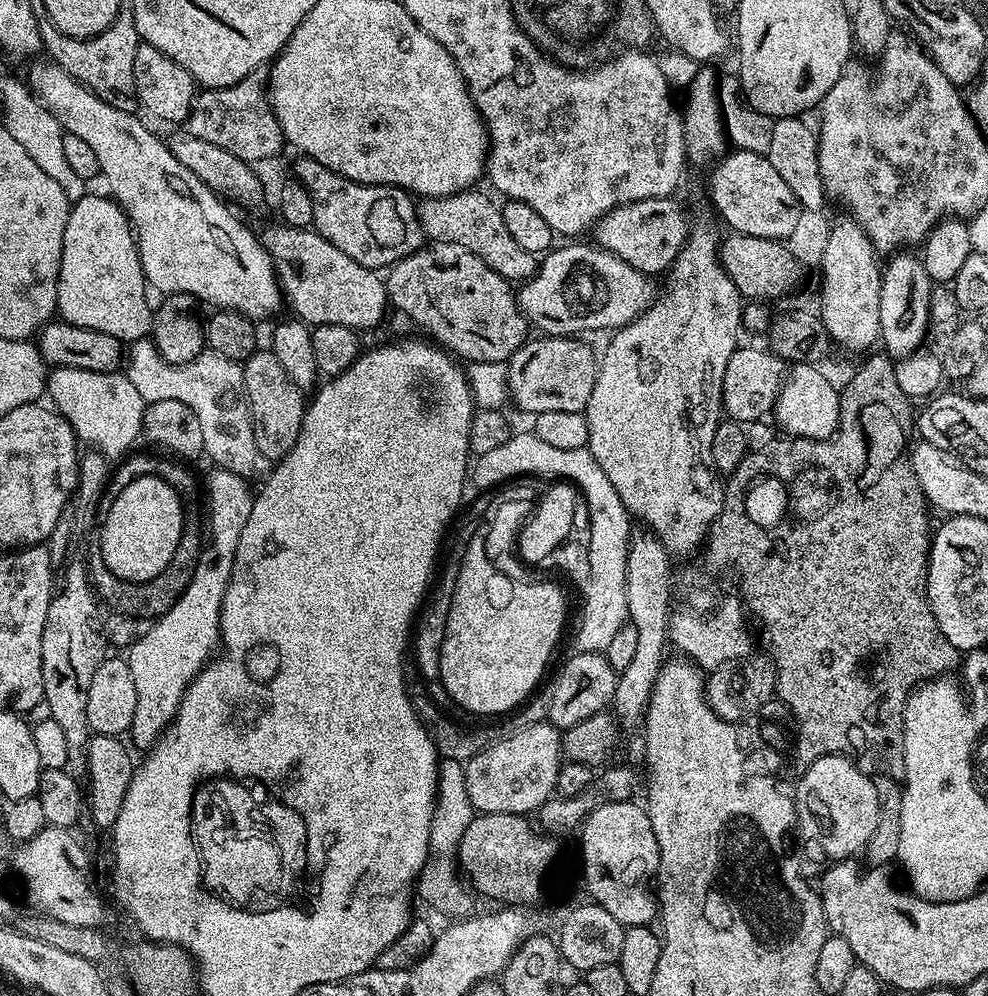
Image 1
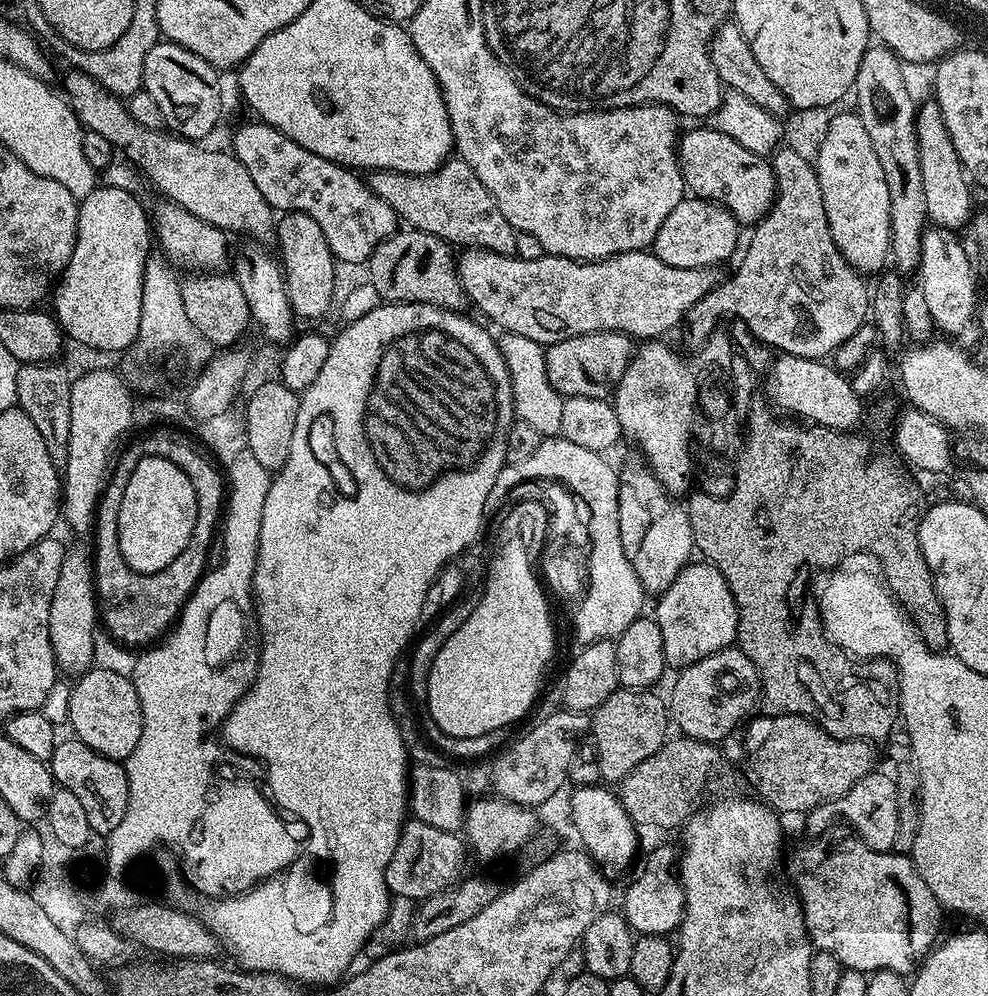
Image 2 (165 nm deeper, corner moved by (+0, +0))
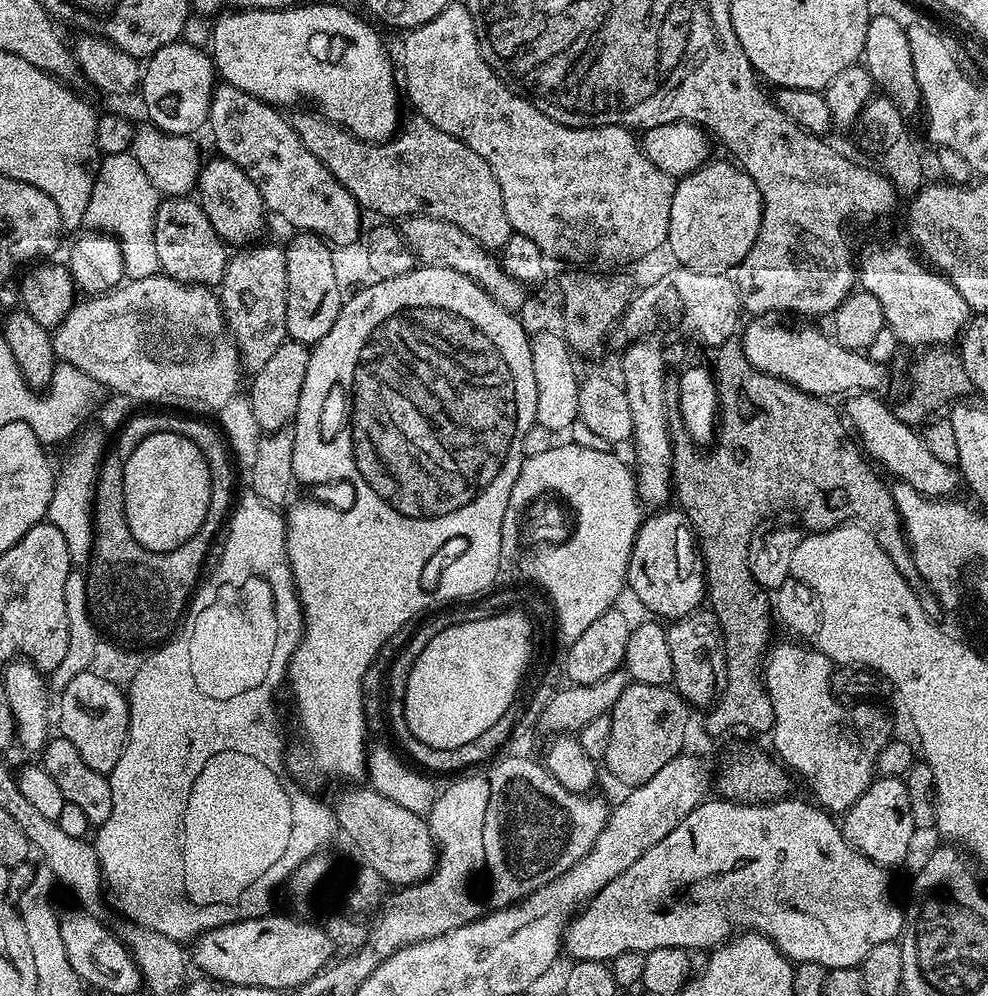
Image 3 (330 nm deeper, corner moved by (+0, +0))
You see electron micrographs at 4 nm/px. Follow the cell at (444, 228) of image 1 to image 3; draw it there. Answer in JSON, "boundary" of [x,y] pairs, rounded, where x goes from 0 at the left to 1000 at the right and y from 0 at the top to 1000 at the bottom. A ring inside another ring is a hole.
{"boundary":[[[316,112],[297,115],[296,128],[306,139],[310,151],[314,151],[314,155],[318,155],[318,159],[322,159],[322,163],[354,191],[369,214],[382,213],[385,219],[434,217],[460,223],[464,231],[476,235],[476,239],[495,251],[505,251],[512,239],[518,237],[508,191],[496,167],[492,167],[476,147],[451,135],[451,131],[443,131],[443,127],[429,116],[417,114],[414,120],[412,117],[406,123],[396,141],[377,145],[373,141],[355,137]]]}

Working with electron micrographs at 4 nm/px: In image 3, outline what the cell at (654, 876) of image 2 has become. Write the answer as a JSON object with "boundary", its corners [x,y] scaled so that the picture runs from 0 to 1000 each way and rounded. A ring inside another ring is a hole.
{"boundary":[[[795,801],[776,807],[746,807],[744,803],[721,802],[714,802],[712,807],[698,813],[698,817],[694,817],[694,821],[690,821],[690,825],[686,825],[686,829],[682,829],[682,833],[678,833],[678,837],[674,837],[674,841],[670,841],[670,845],[666,845],[666,849],[658,849],[658,853],[654,853],[654,857],[650,857],[650,861],[646,861],[646,865],[642,865],[642,869],[638,869],[638,873],[630,873],[630,878],[626,878],[626,882],[621,882],[621,886],[612,890],[601,903],[596,904],[580,920],[569,945],[570,955],[576,956],[580,965],[610,964],[618,966],[621,961],[631,956],[654,957],[670,950],[721,954],[738,943],[737,928],[739,931],[745,932],[741,934],[768,936],[776,944],[782,944],[788,956],[806,968],[828,966],[836,973],[867,971],[877,962],[877,958],[881,958],[881,954],[885,954],[885,950],[893,950],[893,946],[898,944],[910,945],[912,943],[917,927],[917,916],[912,905],[910,908],[906,898],[903,897],[903,888],[899,885],[898,878],[895,877],[898,874],[892,868],[886,867],[881,861],[877,861],[871,855],[860,851],[850,835],[849,826],[835,812],[817,802],[814,804]]]}

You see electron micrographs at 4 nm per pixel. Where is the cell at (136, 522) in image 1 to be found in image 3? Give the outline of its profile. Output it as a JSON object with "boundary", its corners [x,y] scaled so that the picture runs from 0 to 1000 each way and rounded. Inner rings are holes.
{"boundary":[[[157,434],[127,460],[127,518],[136,542],[154,554],[172,554],[204,528],[213,508],[215,481],[204,452],[190,438]]]}

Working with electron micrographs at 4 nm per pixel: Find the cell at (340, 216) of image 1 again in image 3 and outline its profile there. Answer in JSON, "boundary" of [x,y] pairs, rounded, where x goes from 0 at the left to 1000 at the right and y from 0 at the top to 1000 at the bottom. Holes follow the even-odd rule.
{"boundary":[[[220,83],[215,89],[215,105],[211,111],[215,141],[223,152],[220,154],[247,172],[249,179],[261,187],[268,210],[300,229],[296,231],[315,233],[336,247],[363,242],[366,237],[364,204],[310,151],[295,119],[283,112],[286,111],[282,107],[249,94],[249,90]]]}

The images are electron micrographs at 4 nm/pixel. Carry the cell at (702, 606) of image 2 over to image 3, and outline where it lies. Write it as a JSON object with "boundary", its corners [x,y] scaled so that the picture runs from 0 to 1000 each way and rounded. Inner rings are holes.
{"boundary":[[[670,510],[658,520],[653,519],[644,534],[643,544],[640,546],[638,564],[635,568],[635,591],[641,594],[643,600],[662,617],[672,622],[688,621],[705,613],[714,603],[716,597],[716,582],[713,576],[713,563],[707,553],[699,530],[692,515],[686,510]]]}

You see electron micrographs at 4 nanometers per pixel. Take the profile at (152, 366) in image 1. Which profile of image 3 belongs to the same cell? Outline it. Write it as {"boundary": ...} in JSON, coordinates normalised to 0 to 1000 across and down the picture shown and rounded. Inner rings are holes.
{"boundary":[[[133,154],[105,157],[98,166],[91,204],[87,207],[83,227],[89,233],[110,234],[122,248],[127,280],[143,281],[162,273],[157,249],[156,223],[163,197]]]}

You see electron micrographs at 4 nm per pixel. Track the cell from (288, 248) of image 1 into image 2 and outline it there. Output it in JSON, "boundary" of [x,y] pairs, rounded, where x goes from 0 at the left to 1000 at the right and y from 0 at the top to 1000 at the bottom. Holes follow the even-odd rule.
{"boundary":[[[69,70],[65,76],[64,95],[80,118],[82,126],[95,135],[111,139],[114,149],[126,153],[135,166],[163,193],[167,202],[179,205],[184,211],[204,219],[232,234],[248,233],[248,238],[259,243],[271,243],[277,237],[277,211],[265,199],[265,191],[257,187],[253,171],[234,152],[205,149],[205,144],[187,141],[170,131],[149,129],[130,113],[129,103],[107,90],[91,74]]]}

